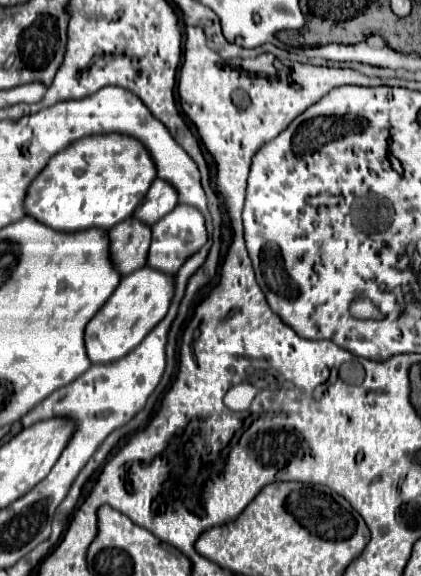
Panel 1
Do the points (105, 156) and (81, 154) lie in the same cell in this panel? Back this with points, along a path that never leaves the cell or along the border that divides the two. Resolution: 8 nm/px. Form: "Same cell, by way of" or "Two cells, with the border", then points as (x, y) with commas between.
Same cell, by way of (80, 151)

